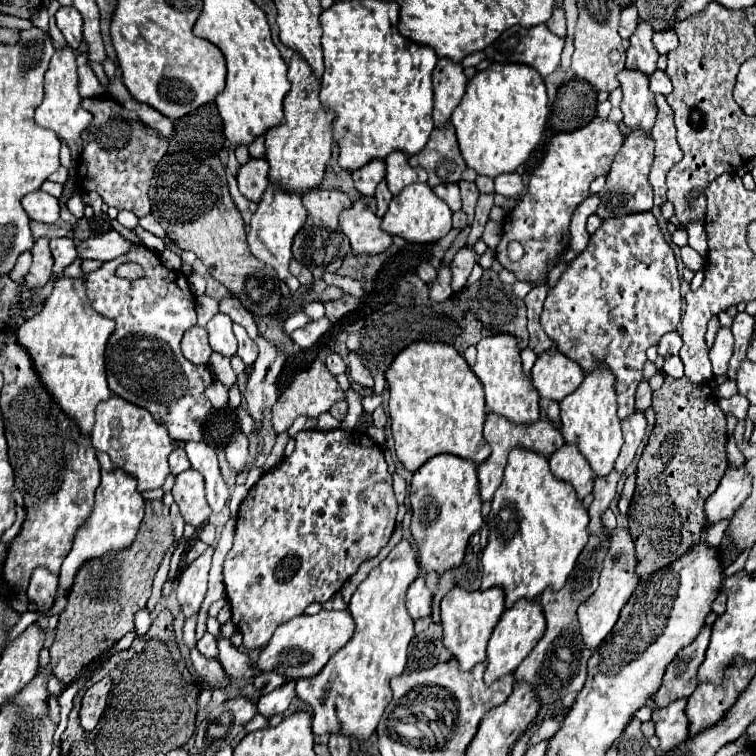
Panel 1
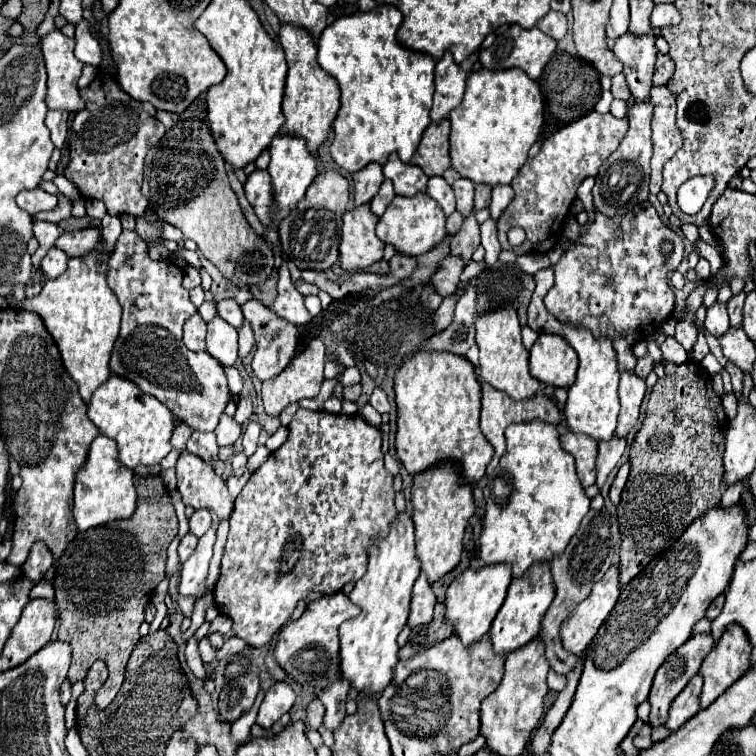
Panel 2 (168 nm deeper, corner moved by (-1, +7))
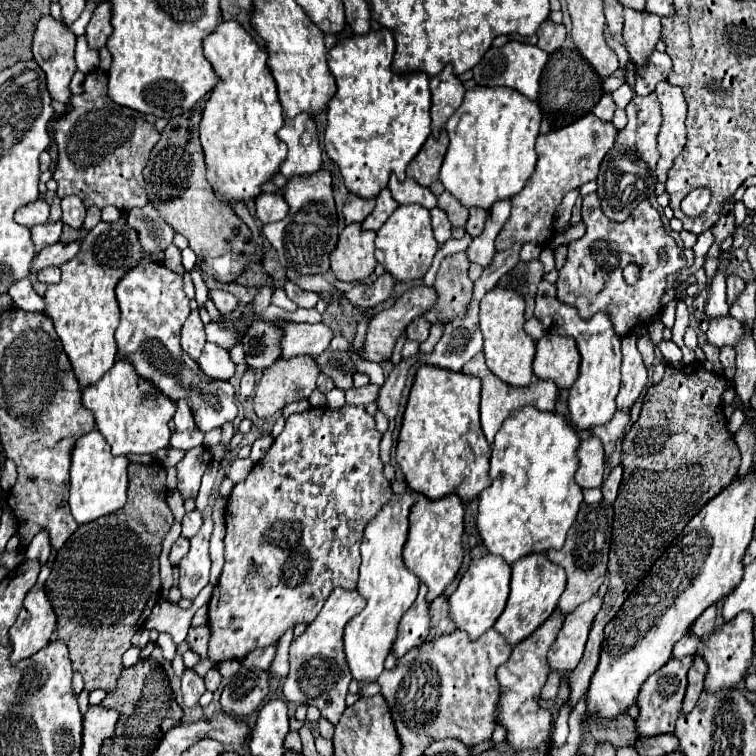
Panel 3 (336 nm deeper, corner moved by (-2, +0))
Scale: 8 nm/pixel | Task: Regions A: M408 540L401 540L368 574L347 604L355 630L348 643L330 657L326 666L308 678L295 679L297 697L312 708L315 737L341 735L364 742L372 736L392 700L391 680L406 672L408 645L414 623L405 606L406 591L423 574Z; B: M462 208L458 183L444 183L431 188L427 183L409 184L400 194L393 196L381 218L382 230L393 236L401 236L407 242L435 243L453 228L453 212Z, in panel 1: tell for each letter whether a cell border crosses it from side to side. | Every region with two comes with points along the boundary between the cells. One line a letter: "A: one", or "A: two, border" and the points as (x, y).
A: one
B: two, border (433, 188), (433, 191), (453, 211)

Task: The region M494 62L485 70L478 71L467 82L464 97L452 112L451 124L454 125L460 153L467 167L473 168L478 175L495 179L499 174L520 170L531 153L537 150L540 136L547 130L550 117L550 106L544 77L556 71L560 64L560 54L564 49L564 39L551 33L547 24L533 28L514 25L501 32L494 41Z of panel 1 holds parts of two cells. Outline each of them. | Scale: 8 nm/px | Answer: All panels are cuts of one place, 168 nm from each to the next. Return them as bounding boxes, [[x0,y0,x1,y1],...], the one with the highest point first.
[[493,23,564,77],[451,62,550,179]]

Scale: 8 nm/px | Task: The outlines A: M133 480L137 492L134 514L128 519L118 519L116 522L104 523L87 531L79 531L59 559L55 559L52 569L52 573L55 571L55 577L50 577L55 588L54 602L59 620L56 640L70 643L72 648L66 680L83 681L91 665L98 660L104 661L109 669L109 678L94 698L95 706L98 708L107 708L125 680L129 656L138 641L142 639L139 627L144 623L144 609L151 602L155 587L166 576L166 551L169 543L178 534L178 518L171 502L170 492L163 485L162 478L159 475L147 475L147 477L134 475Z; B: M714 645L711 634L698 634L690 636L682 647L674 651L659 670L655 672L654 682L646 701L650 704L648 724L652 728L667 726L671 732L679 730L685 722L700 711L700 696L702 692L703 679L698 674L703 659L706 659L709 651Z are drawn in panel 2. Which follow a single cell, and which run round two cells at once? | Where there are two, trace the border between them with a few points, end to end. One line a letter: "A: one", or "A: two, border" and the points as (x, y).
A: one
B: two, border (697, 674), (672, 700), (665, 721), (666, 725)

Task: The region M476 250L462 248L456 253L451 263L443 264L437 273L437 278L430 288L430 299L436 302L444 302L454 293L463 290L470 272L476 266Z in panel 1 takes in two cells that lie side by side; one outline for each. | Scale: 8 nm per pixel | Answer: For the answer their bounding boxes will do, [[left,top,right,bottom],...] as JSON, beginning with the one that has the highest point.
[[451,248,476,293],[430,263,454,302]]

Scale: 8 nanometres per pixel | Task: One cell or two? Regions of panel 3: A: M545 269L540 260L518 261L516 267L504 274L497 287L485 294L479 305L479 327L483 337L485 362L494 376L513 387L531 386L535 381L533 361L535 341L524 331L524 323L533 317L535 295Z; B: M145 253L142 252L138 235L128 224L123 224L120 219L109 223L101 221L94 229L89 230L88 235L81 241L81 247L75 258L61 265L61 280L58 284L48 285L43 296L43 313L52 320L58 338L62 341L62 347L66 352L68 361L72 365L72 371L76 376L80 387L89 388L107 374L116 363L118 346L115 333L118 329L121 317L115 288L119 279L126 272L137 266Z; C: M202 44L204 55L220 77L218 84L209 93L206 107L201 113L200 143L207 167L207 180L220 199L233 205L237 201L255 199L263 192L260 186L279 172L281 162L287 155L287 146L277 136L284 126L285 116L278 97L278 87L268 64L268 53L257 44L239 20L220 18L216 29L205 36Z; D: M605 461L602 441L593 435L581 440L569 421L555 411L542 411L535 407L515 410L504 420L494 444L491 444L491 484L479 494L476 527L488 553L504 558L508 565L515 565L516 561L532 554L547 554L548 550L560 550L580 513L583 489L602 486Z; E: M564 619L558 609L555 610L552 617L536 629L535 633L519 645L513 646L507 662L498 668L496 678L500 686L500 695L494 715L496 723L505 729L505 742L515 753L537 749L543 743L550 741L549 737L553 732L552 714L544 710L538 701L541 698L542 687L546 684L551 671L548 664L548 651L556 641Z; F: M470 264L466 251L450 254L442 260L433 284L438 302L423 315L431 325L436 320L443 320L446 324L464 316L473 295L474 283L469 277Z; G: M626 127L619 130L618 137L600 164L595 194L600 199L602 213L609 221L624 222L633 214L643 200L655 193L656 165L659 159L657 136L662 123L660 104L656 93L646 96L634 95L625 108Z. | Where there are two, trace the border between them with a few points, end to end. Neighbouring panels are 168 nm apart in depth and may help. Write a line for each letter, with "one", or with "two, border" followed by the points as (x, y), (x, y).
A: two, border (497, 287), (512, 288), (518, 293), (523, 299), (523, 316), (526, 321)
B: one
C: one
D: two, border (581, 440), (575, 451), (578, 466), (574, 472), (574, 478), (582, 489)
E: one
F: one
G: one

